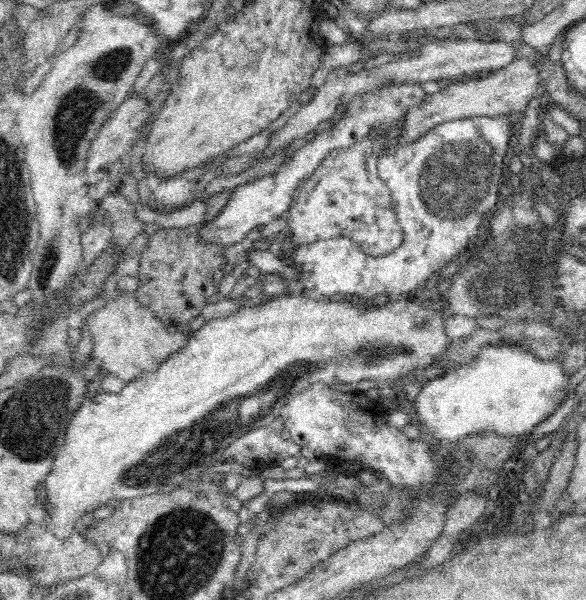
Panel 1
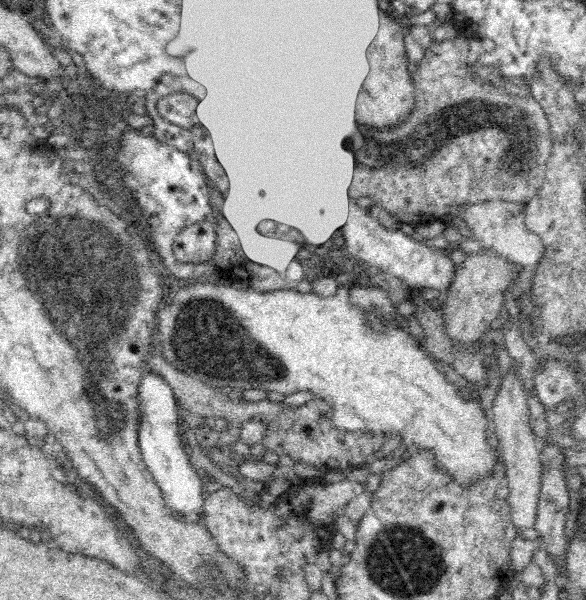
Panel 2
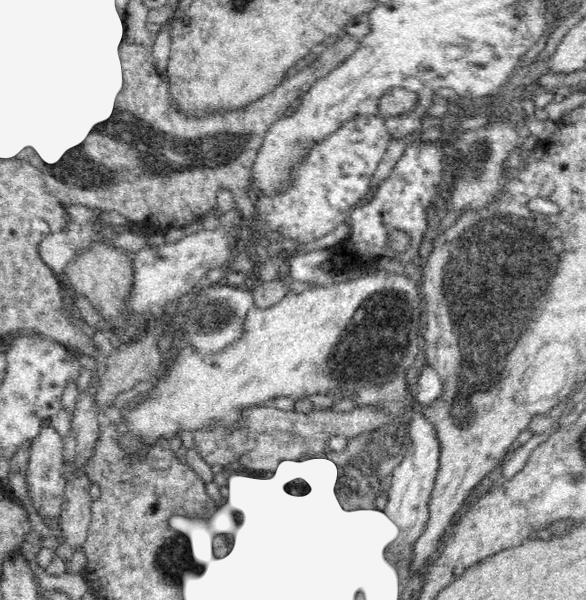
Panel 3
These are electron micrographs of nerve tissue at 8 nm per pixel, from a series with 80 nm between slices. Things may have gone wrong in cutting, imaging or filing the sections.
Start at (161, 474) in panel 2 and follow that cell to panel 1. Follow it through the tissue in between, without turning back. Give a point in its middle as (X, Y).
(507, 390)

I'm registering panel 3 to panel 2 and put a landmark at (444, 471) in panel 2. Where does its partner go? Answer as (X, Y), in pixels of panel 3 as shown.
(148, 472)

